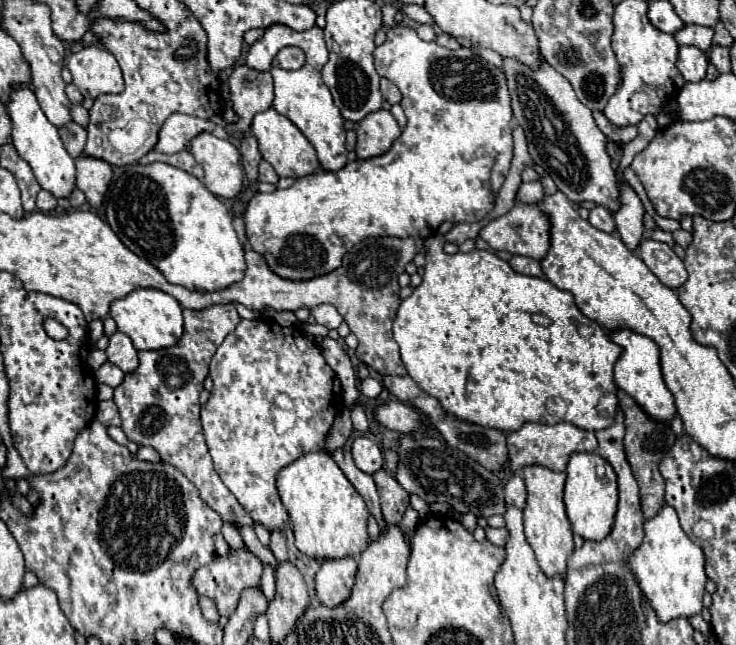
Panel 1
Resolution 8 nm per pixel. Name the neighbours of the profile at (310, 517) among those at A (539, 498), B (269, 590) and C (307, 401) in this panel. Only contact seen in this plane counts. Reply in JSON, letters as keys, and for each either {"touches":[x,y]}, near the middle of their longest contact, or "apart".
{"A":"apart","B":"apart","C":{"touches":[279,471]}}

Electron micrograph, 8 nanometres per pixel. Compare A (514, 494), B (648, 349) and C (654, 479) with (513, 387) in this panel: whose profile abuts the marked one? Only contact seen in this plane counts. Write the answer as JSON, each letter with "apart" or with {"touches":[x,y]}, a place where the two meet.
{"A":"apart","B":{"touches":[616,360]},"C":{"touches":[617,398]}}

